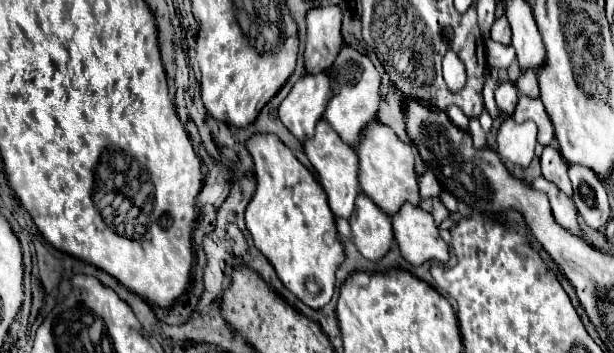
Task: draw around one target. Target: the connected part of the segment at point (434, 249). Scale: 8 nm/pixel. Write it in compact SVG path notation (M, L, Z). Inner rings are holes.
M405 203L393 217L393 233L401 255L415 267L425 261L447 263L449 247L433 223L433 215Z

